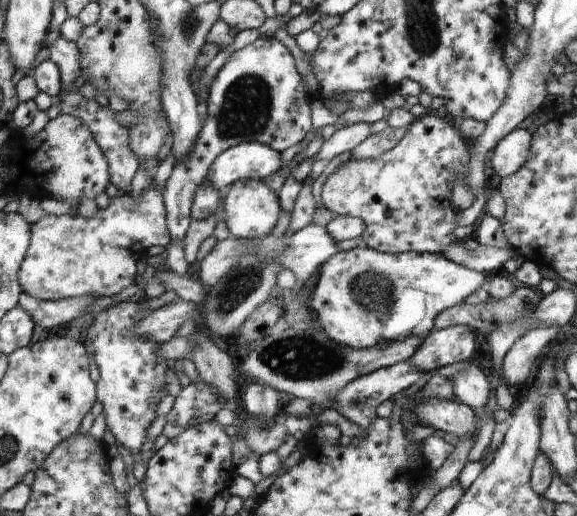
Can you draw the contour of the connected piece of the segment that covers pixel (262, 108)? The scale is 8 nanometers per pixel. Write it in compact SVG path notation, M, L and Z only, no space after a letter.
M259 36L253 43L235 50L212 79L203 111L207 119L188 156L174 163L170 178L162 187L166 224L173 241L181 242L189 229L191 210L198 187L204 183L214 159L243 142L267 144L281 153L293 147L311 131L309 101L300 73L286 45Z

